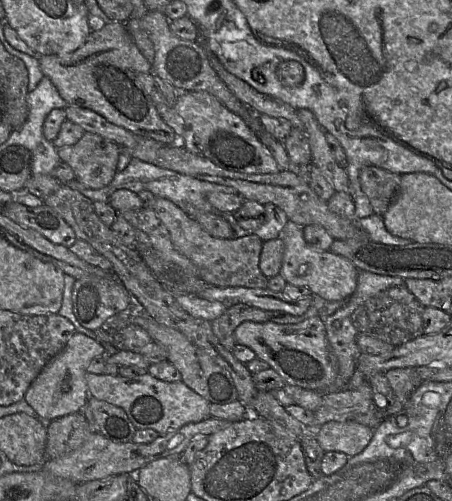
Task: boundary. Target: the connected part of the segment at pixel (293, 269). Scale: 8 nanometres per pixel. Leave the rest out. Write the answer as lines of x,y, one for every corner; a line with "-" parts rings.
288,221
279,236
285,250
280,273
289,284
306,287
312,295
328,301
348,300
357,288
357,267
347,258
329,251
321,251
306,243
303,227

